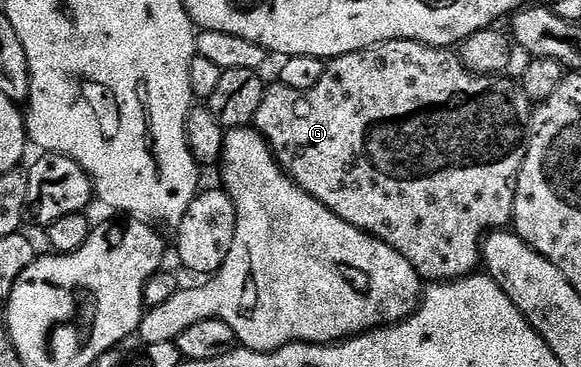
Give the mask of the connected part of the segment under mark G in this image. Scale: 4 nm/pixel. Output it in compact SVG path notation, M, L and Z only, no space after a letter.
M386 40L383 44L374 44L360 52L350 52L336 56L327 64L321 82L313 90L289 90L289 86L275 82L264 91L261 106L253 127L265 138L271 147L275 160L288 176L303 188L317 202L333 210L345 222L357 226L370 236L376 236L381 242L393 246L420 278L427 282L446 282L461 280L470 276L481 264L481 241L492 230L503 230L512 223L515 215L515 187L519 181L519 171L525 162L529 125L533 105L527 99L523 89L514 79L502 76L475 76L459 61L454 51L446 48L431 48L428 44L418 44L415 40Z

